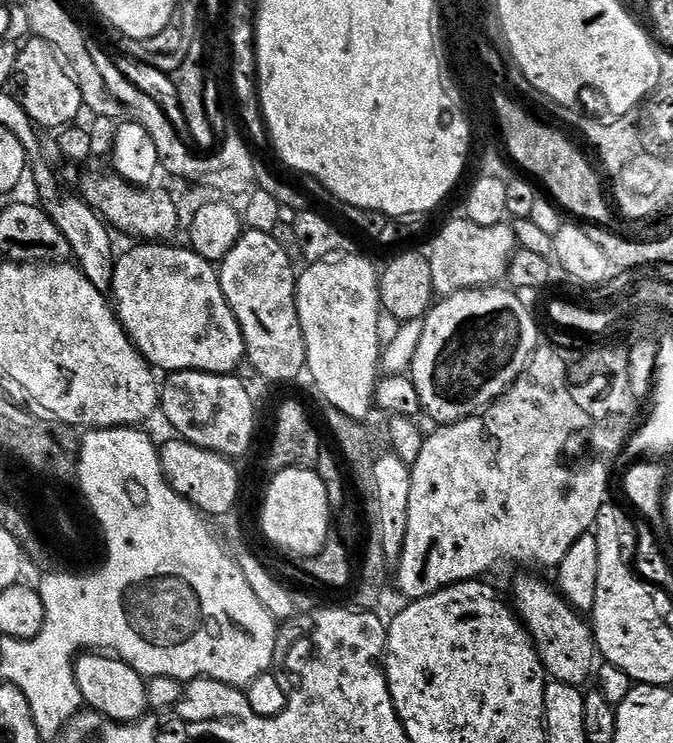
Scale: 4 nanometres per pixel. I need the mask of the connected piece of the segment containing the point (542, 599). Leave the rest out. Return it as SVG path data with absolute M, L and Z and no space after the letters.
M524 576L517 582L516 604L519 619L529 637L538 645L547 675L562 684L583 685L583 680L591 672L593 675L594 665L598 660L596 641L589 621L577 612L553 585L551 588L546 581L539 580L536 576Z

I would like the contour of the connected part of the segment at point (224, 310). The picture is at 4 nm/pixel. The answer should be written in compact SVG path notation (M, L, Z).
M144 242L115 261L111 289L117 317L144 359L157 369L234 374L247 348L219 271L191 248L170 245Z

